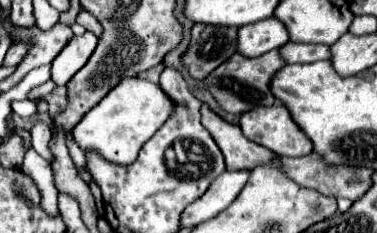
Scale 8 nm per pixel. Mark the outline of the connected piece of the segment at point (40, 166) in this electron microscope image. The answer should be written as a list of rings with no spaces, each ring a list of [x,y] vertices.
[[[29,149],[21,169],[31,173],[33,181],[37,183],[41,197],[43,197],[43,209],[47,213],[59,213],[59,209],[57,209],[57,187],[55,187],[55,181],[53,181],[51,165],[45,159],[41,159],[35,149]]]

